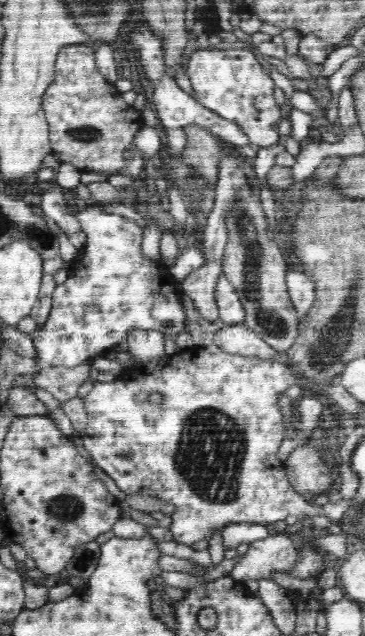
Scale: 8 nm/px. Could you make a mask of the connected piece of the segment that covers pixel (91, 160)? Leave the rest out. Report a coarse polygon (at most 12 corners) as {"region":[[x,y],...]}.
{"region":[[62,47],[43,110],[51,149],[82,172],[133,176],[144,118],[100,74]]}

